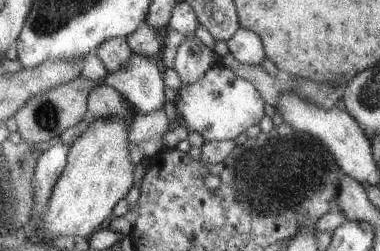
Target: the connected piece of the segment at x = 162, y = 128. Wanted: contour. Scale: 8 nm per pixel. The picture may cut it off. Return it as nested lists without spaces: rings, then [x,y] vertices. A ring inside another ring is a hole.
[[[164,106],[146,114],[135,113],[130,124],[130,153],[131,161],[139,163],[146,157],[156,156],[165,148],[164,135],[171,126]]]

